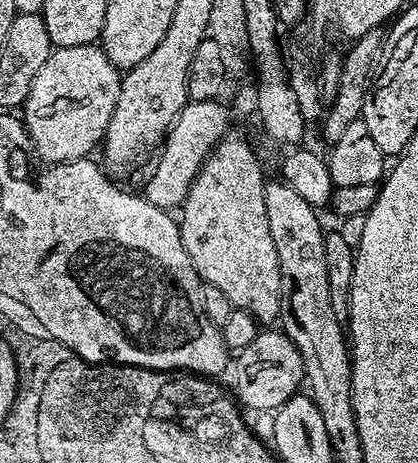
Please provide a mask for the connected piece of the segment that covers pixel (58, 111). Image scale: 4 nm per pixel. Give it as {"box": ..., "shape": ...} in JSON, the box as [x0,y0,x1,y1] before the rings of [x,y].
{"box":[24,44,121,164],"shape":[[[98,44],[54,48],[48,62],[40,66],[24,105],[24,123],[33,151],[55,164],[89,157],[90,151],[105,141],[121,85],[120,69]]]}

